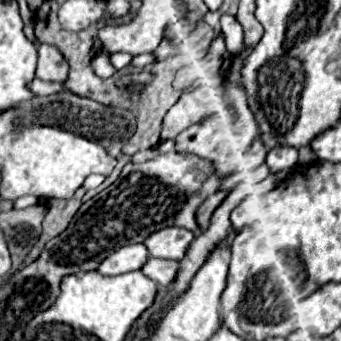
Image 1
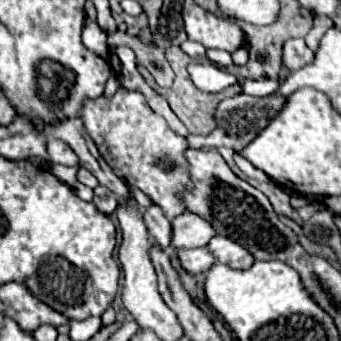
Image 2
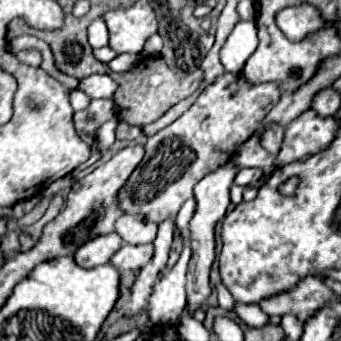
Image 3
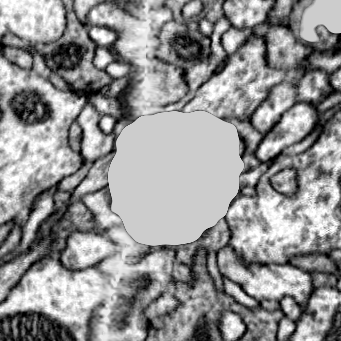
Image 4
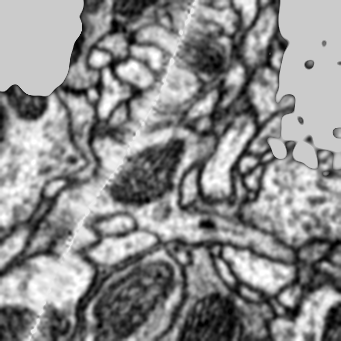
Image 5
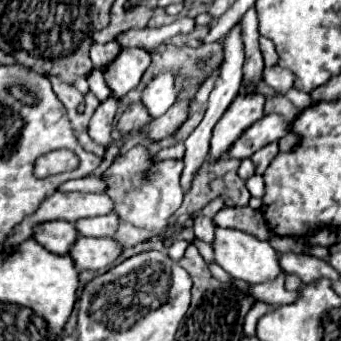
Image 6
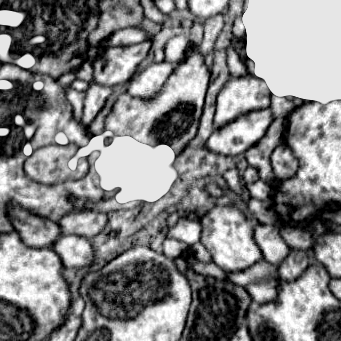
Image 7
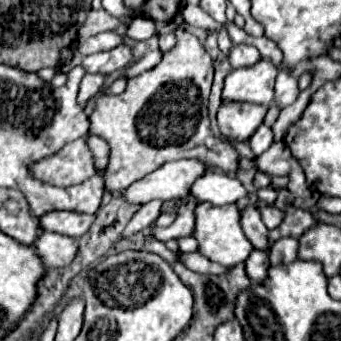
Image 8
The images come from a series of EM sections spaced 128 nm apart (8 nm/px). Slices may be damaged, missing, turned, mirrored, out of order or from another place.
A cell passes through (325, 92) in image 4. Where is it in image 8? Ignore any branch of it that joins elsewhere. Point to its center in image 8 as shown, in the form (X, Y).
(241, 56)

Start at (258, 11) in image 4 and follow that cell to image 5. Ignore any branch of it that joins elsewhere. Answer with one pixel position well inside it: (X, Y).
(229, 19)

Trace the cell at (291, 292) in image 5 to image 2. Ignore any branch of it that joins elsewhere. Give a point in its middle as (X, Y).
(45, 337)

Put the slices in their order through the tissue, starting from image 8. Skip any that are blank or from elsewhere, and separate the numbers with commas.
8, 7, 6, 5, 4, 3, 2, 1

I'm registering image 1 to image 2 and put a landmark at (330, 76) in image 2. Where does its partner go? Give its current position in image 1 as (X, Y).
(12, 82)

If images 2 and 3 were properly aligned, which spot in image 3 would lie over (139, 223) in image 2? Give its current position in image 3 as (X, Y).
(201, 223)

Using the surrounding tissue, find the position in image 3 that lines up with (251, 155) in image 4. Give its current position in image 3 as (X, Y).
(250, 161)

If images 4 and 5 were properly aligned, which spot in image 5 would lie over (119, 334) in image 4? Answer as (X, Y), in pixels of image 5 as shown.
(123, 336)

